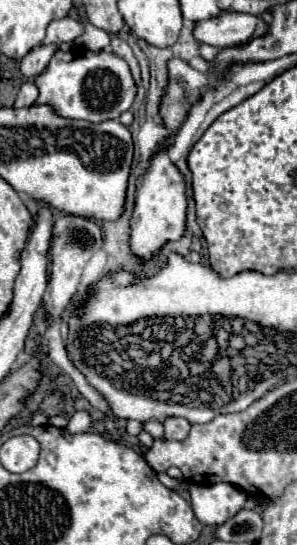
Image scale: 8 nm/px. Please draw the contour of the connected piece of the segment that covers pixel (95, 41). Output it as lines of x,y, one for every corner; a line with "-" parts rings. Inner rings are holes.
84,22
84,34
76,42
80,46
96,52
96,50
106,50
110,46
110,36
104,30
94,28
90,22

